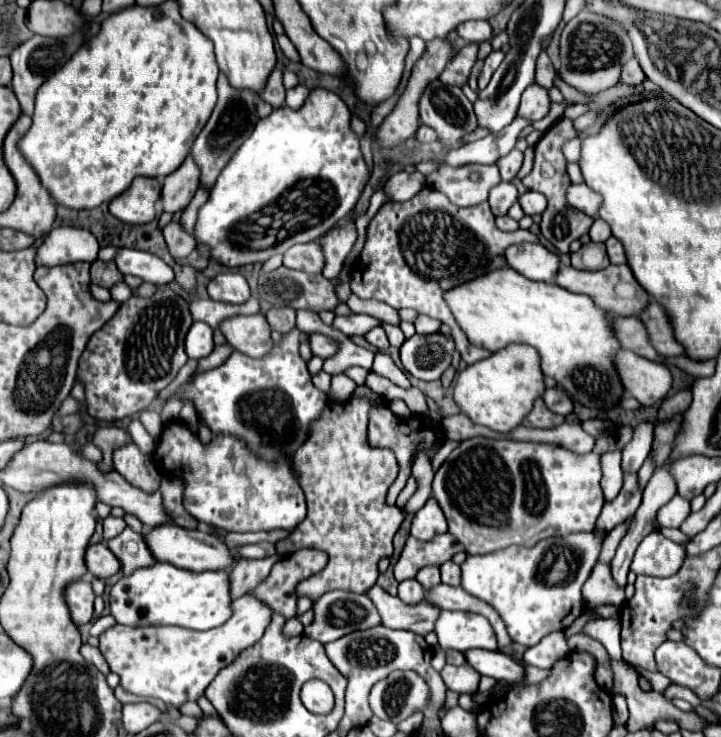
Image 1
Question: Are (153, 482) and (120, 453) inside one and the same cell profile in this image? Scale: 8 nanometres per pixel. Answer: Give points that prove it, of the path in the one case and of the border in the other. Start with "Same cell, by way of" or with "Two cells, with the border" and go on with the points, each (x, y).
Same cell, by way of (151, 481), (138, 463)

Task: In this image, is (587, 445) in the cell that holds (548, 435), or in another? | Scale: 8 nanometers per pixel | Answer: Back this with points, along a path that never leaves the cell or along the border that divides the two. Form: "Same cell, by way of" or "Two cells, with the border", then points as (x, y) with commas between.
Same cell, by way of (584, 440)

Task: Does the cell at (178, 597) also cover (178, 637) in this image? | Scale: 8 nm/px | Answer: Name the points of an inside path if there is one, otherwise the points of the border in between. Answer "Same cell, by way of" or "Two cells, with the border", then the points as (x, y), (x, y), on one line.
Two cells, with the border (139, 626), (179, 626), (180, 628), (187, 628), (190, 630), (197, 631), (211, 630), (212, 628), (217, 628), (218, 626)

